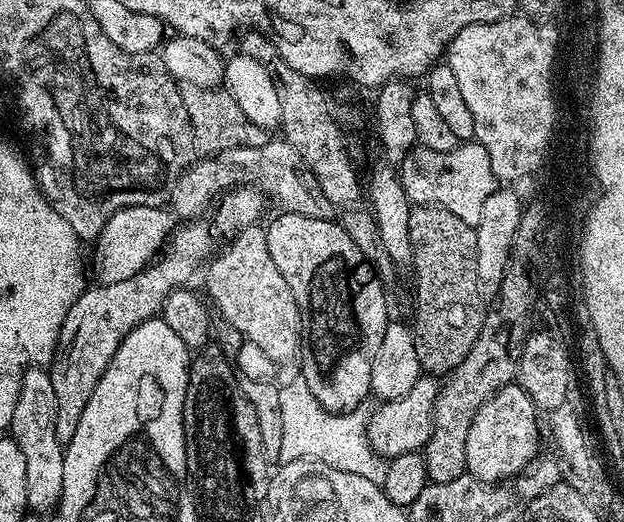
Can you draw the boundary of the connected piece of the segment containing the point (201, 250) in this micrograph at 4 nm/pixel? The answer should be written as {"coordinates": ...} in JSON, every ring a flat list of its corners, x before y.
{"coordinates":[[199,222,176,228,156,263,140,269,131,275,131,279,119,279,119,283,110,285,97,283,94,289,93,286,86,288,79,299,75,299,71,311,67,311,67,319,63,319,57,340,57,351,48,366,51,383,55,386,55,435,62,447,68,445,71,435,75,435,83,407,87,407,91,391,95,391,103,371,107,371,107,363,111,363,115,351,119,351,119,343,123,343,139,323,158,316,169,292,189,283,197,264,210,256,213,237,208,227]]}

